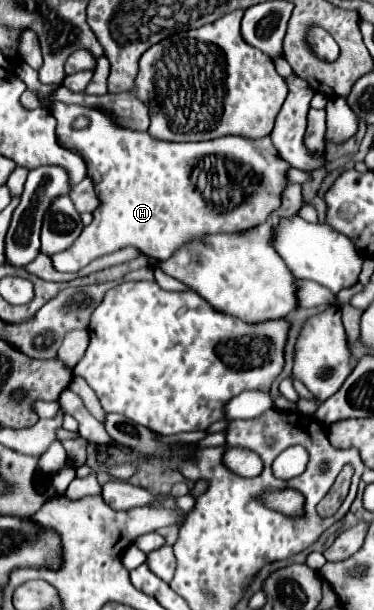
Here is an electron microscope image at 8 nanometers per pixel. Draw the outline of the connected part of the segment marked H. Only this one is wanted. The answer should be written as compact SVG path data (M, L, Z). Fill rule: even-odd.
M54 102L52 116L58 122L58 144L84 158L88 176L94 182L94 190L100 200L98 208L92 212L92 222L84 226L76 242L52 256L54 268L60 272L78 272L98 256L112 254L128 246L140 250L152 260L164 262L174 254L174 250L200 234L244 232L264 222L266 216L280 206L280 192L288 184L286 170L290 164L278 156L270 136L260 140L226 136L216 138L214 142L164 142L152 138L148 132L126 130L114 124L114 120L98 108ZM78 116L88 116L90 126L84 130L72 130L72 122Z

